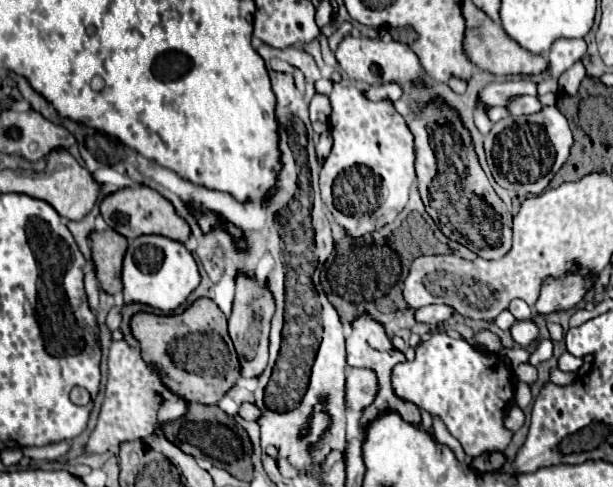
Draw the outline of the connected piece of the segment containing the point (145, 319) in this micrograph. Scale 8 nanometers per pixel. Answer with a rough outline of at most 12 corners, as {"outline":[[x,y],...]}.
{"outline":[[225,313],[131,319],[143,359],[189,403],[217,405],[241,363]]}

